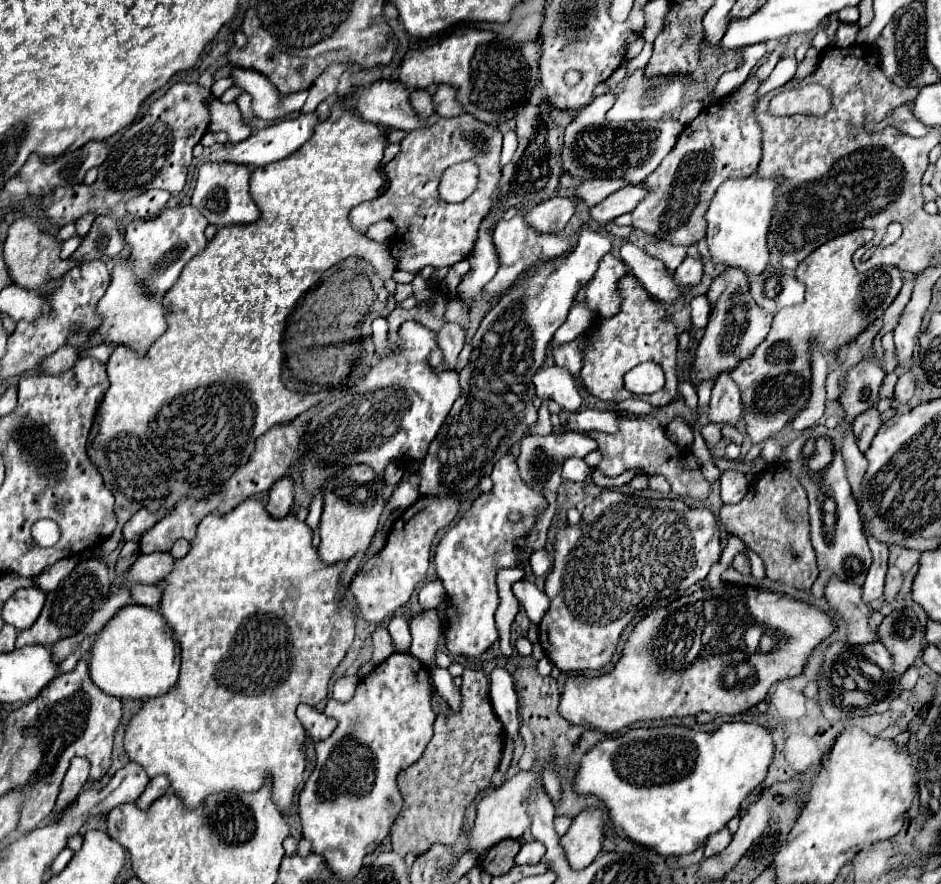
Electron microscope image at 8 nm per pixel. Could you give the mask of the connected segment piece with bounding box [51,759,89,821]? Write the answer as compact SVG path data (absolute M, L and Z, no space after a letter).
M73 759L71 767L69 767L65 779L63 779L61 793L59 793L55 809L51 813L51 821L59 819L59 815L63 815L63 811L67 811L67 807L73 805L79 791L87 783L87 777L89 777L89 761L87 759Z

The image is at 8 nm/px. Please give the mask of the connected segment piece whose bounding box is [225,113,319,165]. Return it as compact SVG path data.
M307 113L299 115L297 119L273 123L251 135L249 139L231 145L225 161L245 165L267 165L279 161L297 151L313 135L313 127L317 121L317 113Z

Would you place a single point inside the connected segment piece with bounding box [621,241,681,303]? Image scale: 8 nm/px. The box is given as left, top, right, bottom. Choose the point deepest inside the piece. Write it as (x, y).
(651, 272)

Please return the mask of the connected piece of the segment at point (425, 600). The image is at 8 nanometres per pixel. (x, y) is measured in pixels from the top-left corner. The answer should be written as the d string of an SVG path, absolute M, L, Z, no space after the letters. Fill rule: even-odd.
M437 577L431 579L431 581L425 581L423 589L419 591L419 605L421 605L421 609L439 607L443 601L445 601L443 583Z

